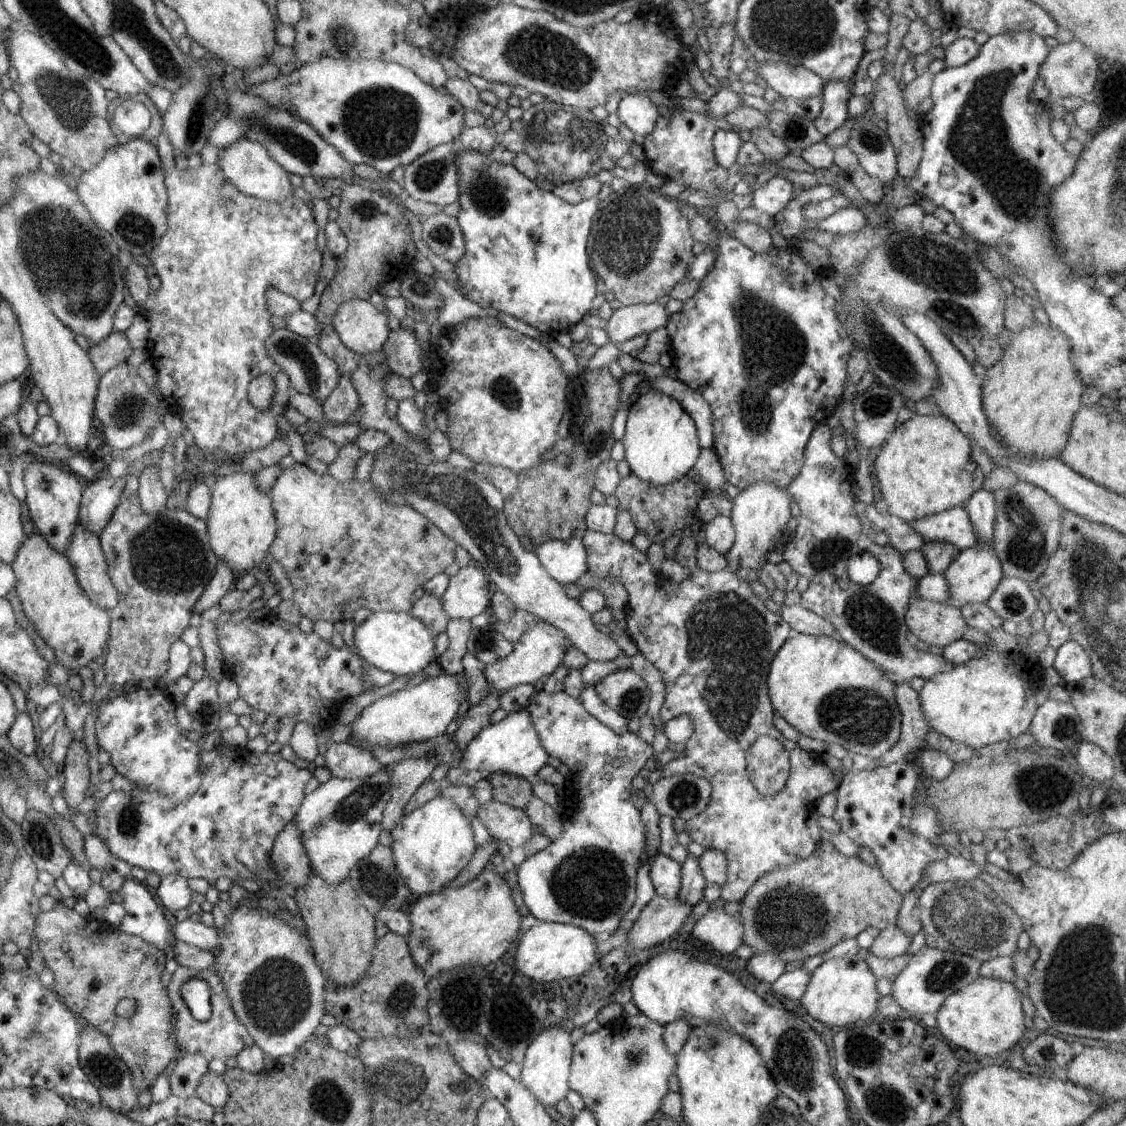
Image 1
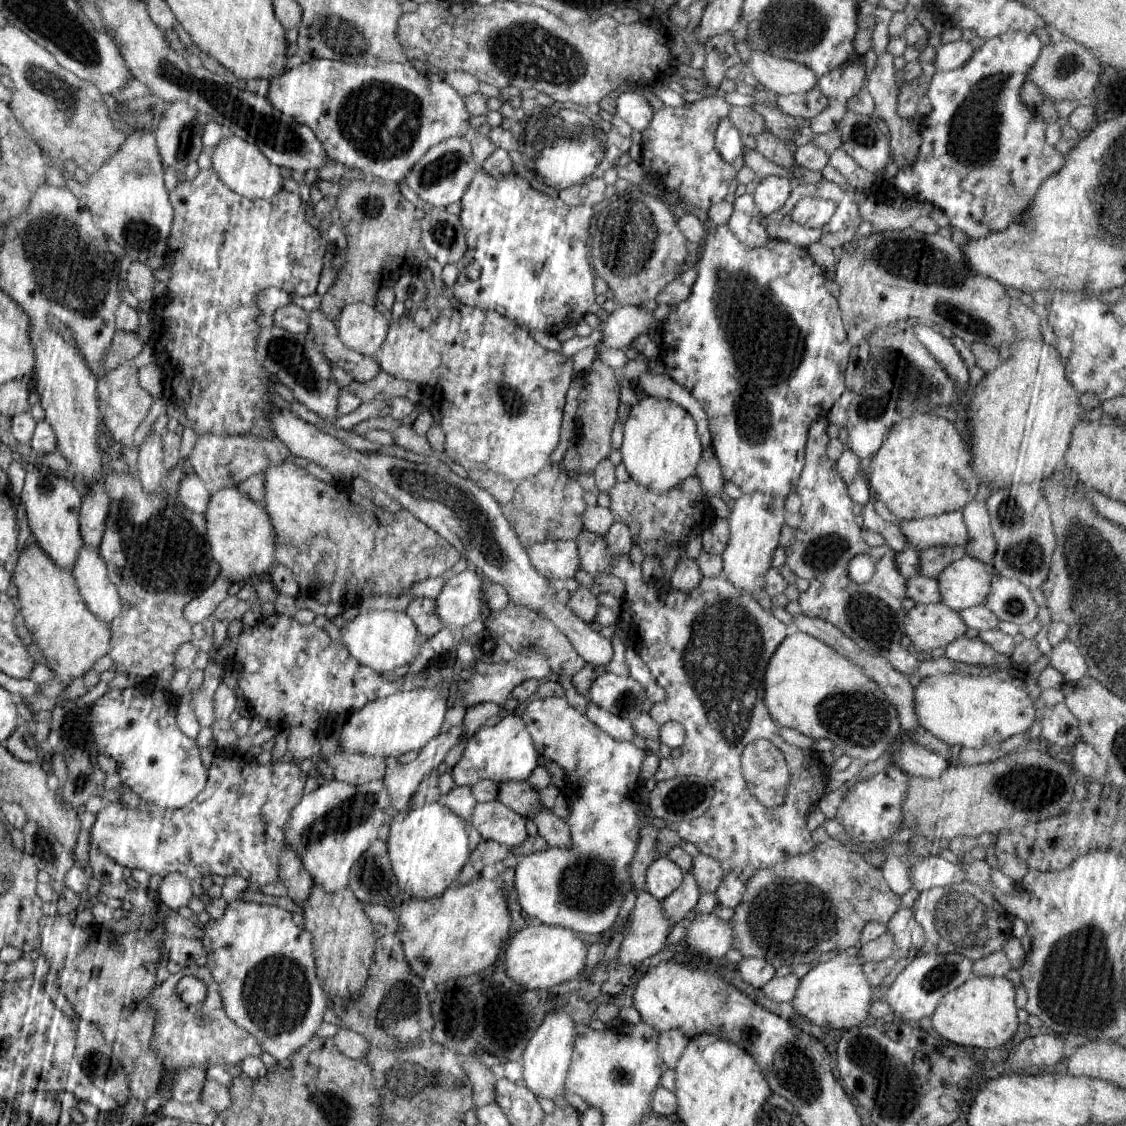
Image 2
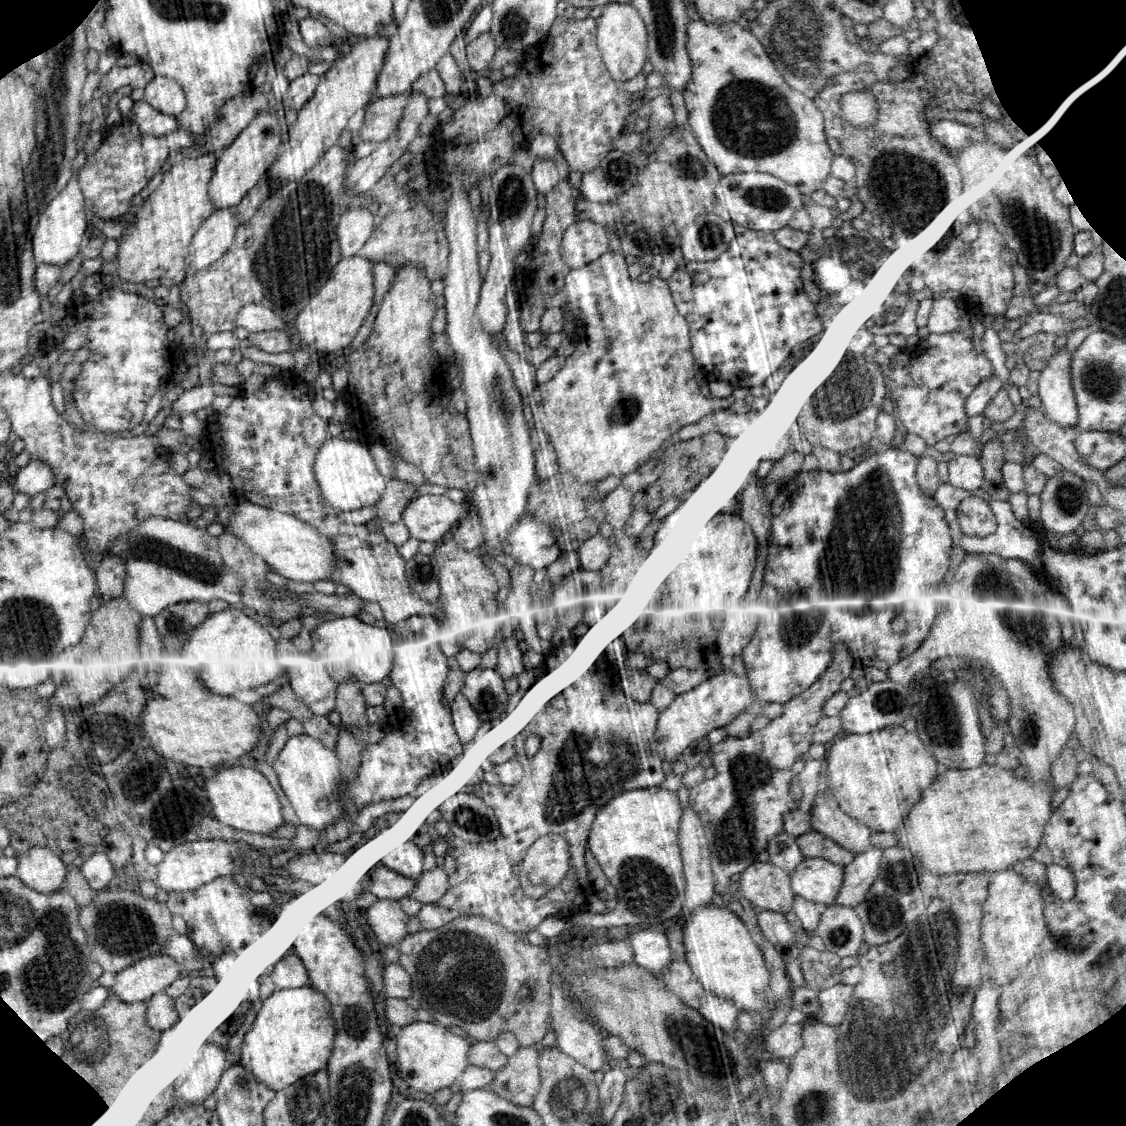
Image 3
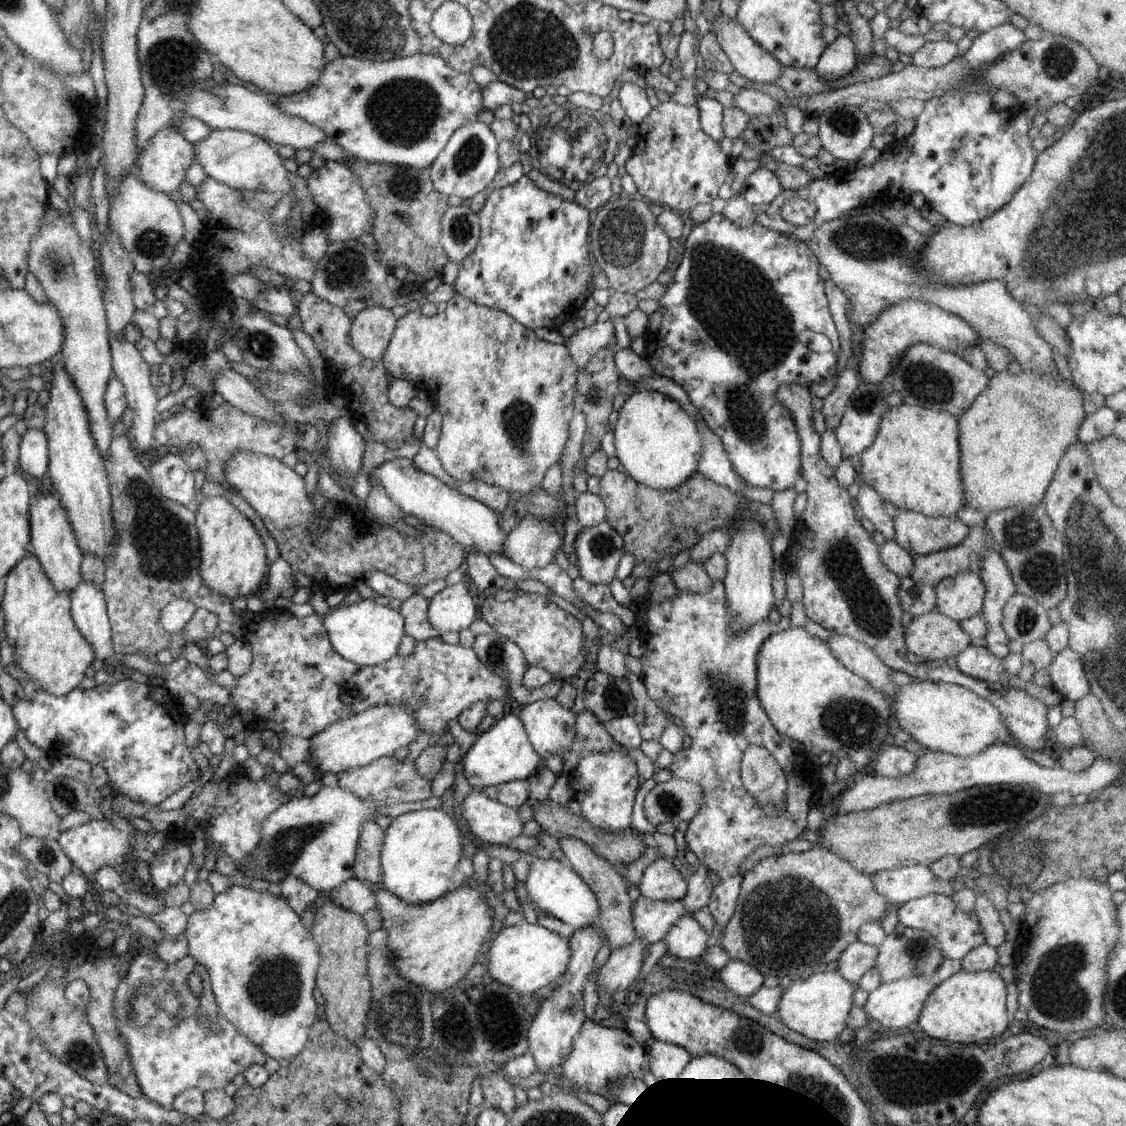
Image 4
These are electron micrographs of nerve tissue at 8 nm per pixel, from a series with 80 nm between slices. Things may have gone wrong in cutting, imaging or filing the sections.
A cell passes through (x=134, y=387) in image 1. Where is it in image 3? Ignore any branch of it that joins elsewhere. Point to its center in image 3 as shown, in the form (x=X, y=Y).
(x=382, y=118)

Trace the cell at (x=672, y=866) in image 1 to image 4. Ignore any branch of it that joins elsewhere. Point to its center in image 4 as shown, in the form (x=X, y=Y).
(x=664, y=882)

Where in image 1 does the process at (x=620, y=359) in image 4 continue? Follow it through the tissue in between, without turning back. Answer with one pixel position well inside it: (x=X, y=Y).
(x=697, y=407)

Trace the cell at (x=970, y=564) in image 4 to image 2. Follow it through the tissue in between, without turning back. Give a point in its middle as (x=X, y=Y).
(x=931, y=562)

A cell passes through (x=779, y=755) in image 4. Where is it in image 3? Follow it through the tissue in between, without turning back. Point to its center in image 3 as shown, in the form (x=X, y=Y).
(x=595, y=740)

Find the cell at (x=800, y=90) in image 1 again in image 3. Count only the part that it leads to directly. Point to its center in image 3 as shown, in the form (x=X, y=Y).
(x=1053, y=383)

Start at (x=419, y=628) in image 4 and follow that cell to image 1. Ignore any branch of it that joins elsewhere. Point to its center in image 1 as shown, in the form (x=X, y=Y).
(x=429, y=609)

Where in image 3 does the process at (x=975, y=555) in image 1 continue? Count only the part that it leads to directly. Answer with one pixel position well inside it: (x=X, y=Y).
(x=816, y=881)

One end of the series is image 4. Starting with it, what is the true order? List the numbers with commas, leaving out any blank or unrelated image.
4, 3, 2, 1

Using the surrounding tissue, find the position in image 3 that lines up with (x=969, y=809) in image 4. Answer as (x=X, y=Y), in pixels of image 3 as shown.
(x=664, y=1021)

